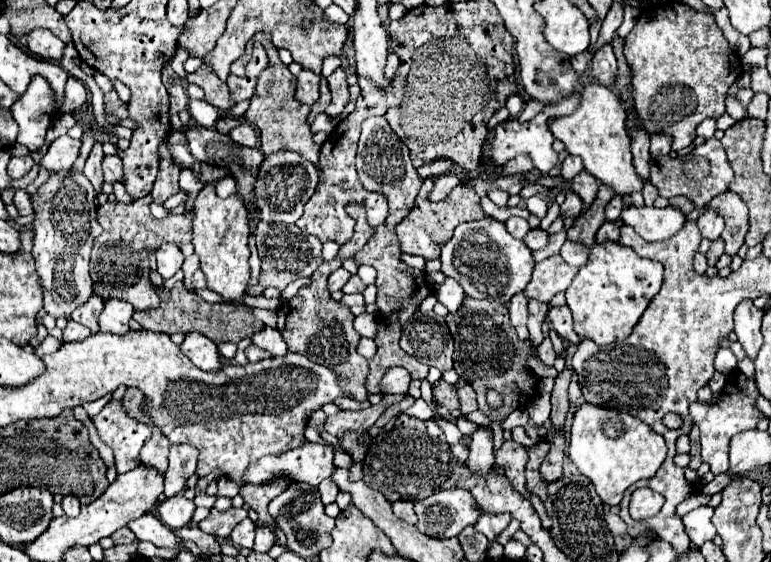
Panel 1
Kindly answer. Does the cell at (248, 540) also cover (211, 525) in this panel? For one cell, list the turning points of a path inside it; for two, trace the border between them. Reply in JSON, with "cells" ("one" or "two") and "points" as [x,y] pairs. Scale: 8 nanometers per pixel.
{"cells":"two","points":[[228,540],[230,534],[232,533],[232,530],[240,522],[242,522],[242,520],[245,520],[248,517]]}

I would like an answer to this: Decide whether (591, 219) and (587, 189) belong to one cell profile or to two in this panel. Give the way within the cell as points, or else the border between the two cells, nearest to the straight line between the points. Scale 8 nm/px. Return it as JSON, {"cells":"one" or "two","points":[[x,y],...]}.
{"cells":"two","points":[[586,208],[590,207],[594,203],[594,200],[596,199],[598,193],[599,183]]}

